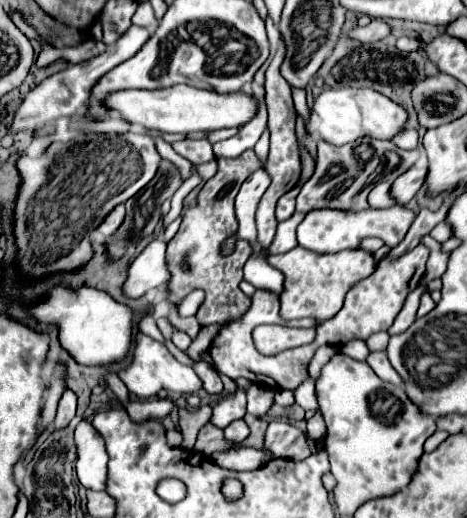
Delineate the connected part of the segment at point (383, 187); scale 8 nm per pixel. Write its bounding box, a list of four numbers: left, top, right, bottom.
[369,181,395,209]

